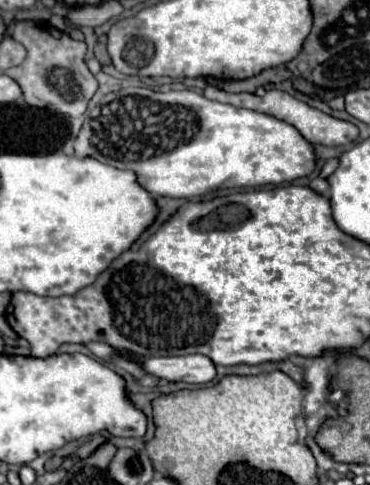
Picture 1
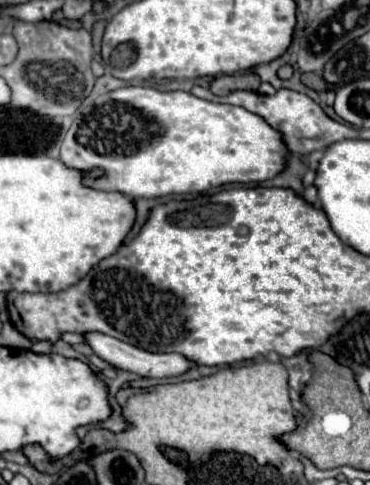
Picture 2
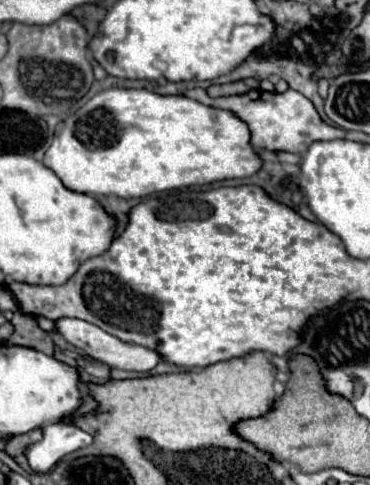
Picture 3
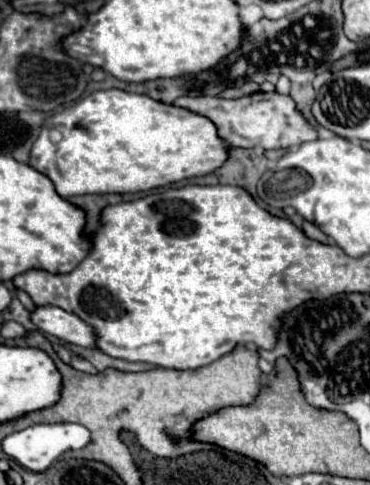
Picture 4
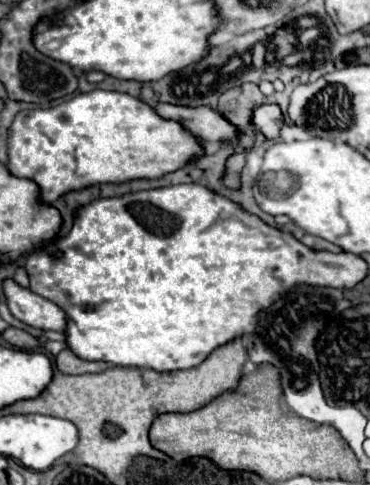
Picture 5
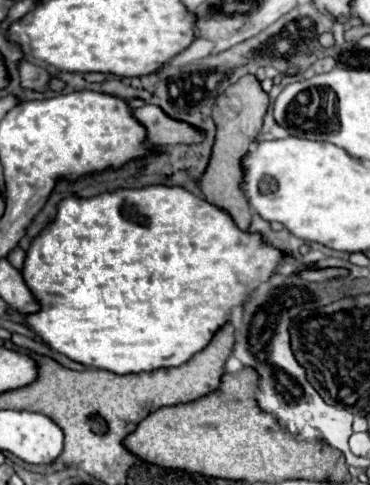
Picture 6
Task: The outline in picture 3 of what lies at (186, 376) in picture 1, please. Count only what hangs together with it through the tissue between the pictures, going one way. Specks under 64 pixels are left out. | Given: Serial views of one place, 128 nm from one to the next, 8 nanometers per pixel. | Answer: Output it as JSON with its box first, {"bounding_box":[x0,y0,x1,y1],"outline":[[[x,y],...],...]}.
{"bounding_box":[56,318,160,372],"outline":[[[62,318],[56,322],[58,332],[78,350],[82,350],[84,354],[104,362],[110,368],[120,368],[120,370],[132,370],[132,372],[150,372],[156,364],[160,364],[160,356],[156,356],[156,352],[152,352],[150,348],[138,346],[138,344],[124,344],[122,340],[118,340],[116,336],[104,332],[102,328],[84,322],[84,320],[76,320],[76,318]]]}

